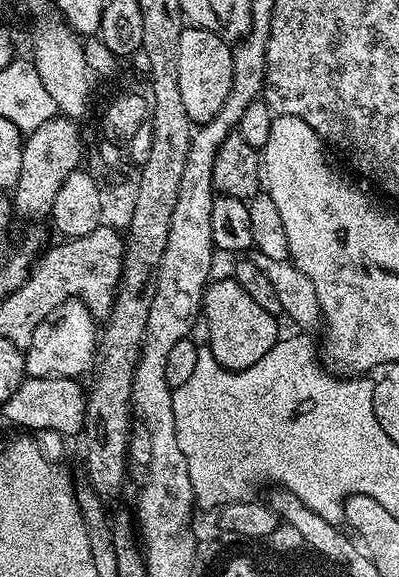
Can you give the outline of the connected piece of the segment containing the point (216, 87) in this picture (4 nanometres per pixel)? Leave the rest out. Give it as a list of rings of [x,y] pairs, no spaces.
[[[186,26],[179,41],[179,97],[183,97],[183,106],[187,117],[194,125],[209,123],[222,109],[232,85],[232,55],[230,44],[216,31],[202,27]]]

